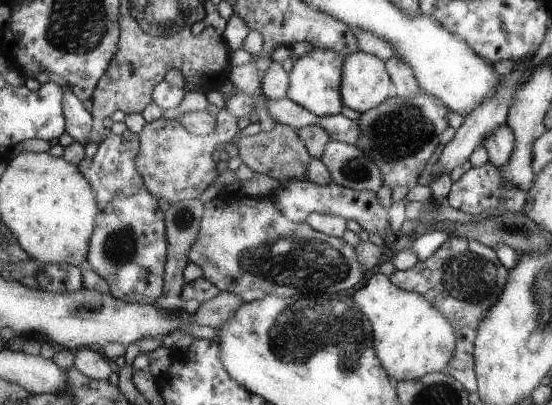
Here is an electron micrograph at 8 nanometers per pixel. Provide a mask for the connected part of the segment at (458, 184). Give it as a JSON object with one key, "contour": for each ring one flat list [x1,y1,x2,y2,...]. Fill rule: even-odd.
{"contour":[[487,163,481,167,472,167,465,172,458,181,452,182,451,189,446,197,446,204,477,215,488,209,506,209,509,212,520,213,528,200,527,194,517,188,511,188,500,176,500,170,497,166]]}

